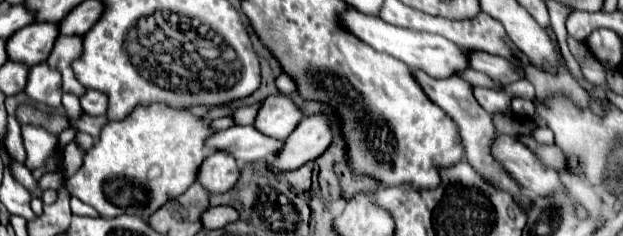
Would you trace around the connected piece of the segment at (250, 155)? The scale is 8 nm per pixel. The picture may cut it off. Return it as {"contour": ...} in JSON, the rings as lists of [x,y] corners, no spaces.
{"contour":[[[232,126],[228,130],[218,130],[204,142],[208,152],[226,152],[240,164],[266,160],[272,152],[278,152],[280,146],[282,142],[266,138],[264,134],[256,132],[254,126]]]}

